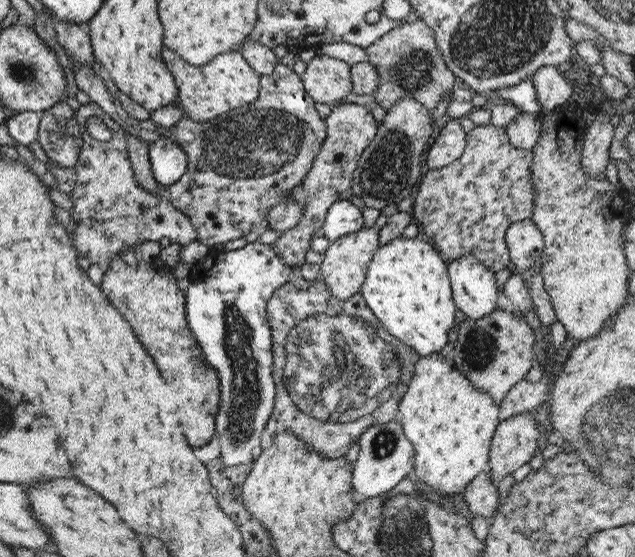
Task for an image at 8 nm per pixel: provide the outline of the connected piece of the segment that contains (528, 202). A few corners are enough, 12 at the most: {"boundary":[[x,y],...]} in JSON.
{"boundary":[[475,125],[421,175],[411,218],[446,265],[510,265],[532,151]]}

